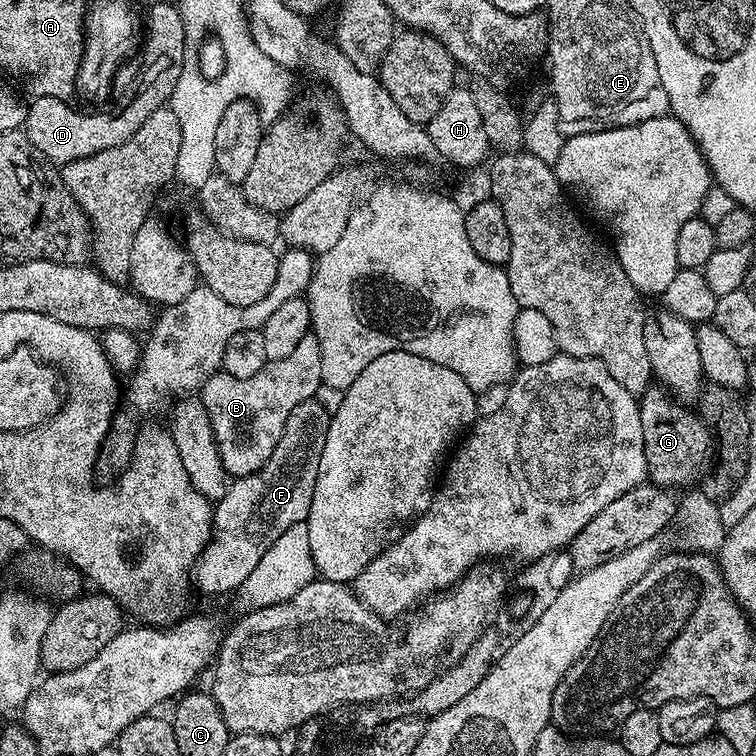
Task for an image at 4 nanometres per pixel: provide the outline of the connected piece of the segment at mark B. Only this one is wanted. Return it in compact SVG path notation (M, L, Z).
M312 334L300 339L294 351L286 354L281 360L269 360L258 374L250 378L234 378L229 372L220 370L211 376L202 389L202 399L206 406L206 414L210 418L210 426L214 430L214 438L218 446L218 454L222 458L222 466L229 477L248 476L256 472L274 454L274 446L282 438L282 430L286 426L286 418L294 410L297 402L313 399L316 391L321 391L321 354L320 341Z

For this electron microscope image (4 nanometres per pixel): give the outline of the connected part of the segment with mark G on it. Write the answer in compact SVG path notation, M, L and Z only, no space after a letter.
M649 386L643 396L638 400L640 417L642 418L642 446L646 454L646 466L648 467L647 479L660 488L677 490L676 488L688 488L697 483L708 471L714 460L714 437L707 424L700 419L695 411L692 412L687 403L681 402L671 395L663 386Z

